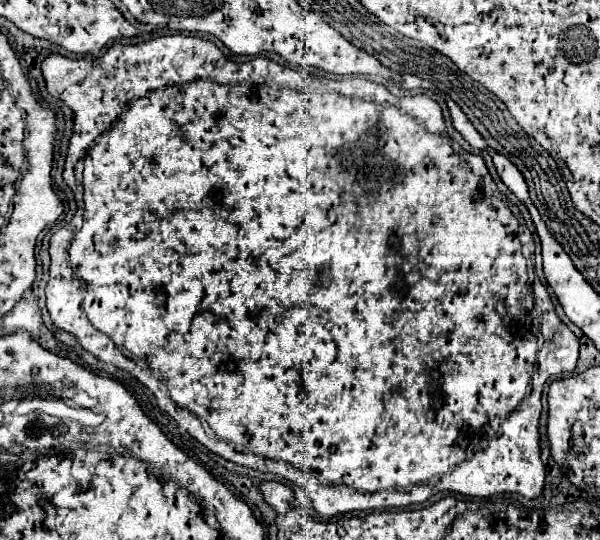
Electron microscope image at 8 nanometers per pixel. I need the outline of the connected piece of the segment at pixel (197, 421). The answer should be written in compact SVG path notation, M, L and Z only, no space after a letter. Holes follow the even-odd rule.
M168 35L168 37L158 37L158 39L152 39L152 41L146 41L146 43L138 43L138 45L120 45L120 43L114 43L114 45L112 45L112 47L110 47L110 49L108 49L108 51L106 51L106 53L104 53L104 55L102 55L102 57L96 57L96 59L78 59L78 61L74 61L74 59L68 59L68 57L64 57L64 55L50 55L50 57L48 57L48 59L44 59L44 63L42 63L42 73L44 73L44 79L46 79L46 85L48 85L48 93L50 93L50 95L54 95L54 97L58 97L58 99L62 99L62 101L64 101L64 103L66 103L66 105L68 105L68 107L70 107L70 109L72 109L72 111L74 111L74 135L72 135L72 139L70 139L70 147L68 147L68 155L66 155L66 167L64 167L64 179L66 179L66 183L68 183L68 185L70 185L70 189L72 189L72 191L74 191L74 195L76 195L76 203L78 203L78 211L76 211L76 215L74 215L74 219L72 219L72 221L70 221L70 223L68 223L68 225L66 225L66 227L62 227L62 229L60 229L60 231L56 231L56 233L54 233L54 235L52 235L52 239L50 239L50 255L52 255L52 265L50 265L50 281L48 281L48 285L46 285L46 307L48 307L48 311L50 311L50 317L52 317L52 321L54 321L54 325L56 325L56 327L58 327L58 329L64 329L64 331L68 331L68 333L72 333L72 335L74 335L74 337L76 337L76 339L78 339L78 341L80 341L80 345L82 345L82 347L84 347L84 349L86 349L86 351L90 351L90 353L92 353L92 355L94 355L94 357L98 357L98 359L100 359L100 361L104 361L104 363L112 363L112 365L116 365L116 367L120 367L120 369L126 369L126 371L128 371L128 373L130 373L130 375L134 375L134 377L136 377L136 379L138 379L138 381L140 381L140 383L144 383L144 385L146 385L146 387L148 387L148 389L150 389L150 391L152 391L152 393L154 393L154 395L156 395L156 399L158 399L158 407L160 407L160 409L162 409L162 411L166 411L166 413L168 413L168 415L170 415L170 417L172 417L172 419L174 419L174 421L176 421L176 423L178 423L178 425L180 425L180 427L184 427L184 429L186 429L186 431L188 431L188 433L190 433L190 435L192 435L192 437L194 437L194 439L198 439L198 441L200 441L200 443L202 443L202 445L204 445L204 447L208 447L208 449L210 449L210 451L212 451L212 453L216 453L216 455L220 455L220 457L224 457L224 459L226 459L226 461L232 461L232 463L236 463L236 465L244 465L244 467L252 467L252 469L258 469L258 471L268 471L268 473L278 473L278 475L282 475L282 463L284 463L284 461L286 461L286 463L288 463L288 464L289 464L289 465L292 465L292 466L291 466L291 467L296 467L296 469L300 469L300 471L306 471L306 473L314 473L314 475L312 475L312 485L310 485L310 493L308 493L308 491L309 491L309 485L308 485L308 487L304 487L304 488L305 488L305 489L306 489L306 490L307 490L307 495L308 495L308 497L309 497L309 498L310 498L310 500L311 500L311 501L312 501L312 504L313 504L313 507L314 507L314 509L316 509L316 511L318 511L318 515L322 515L322 519L330 519L330 517L334 517L334 515L340 515L340 513L350 513L350 511L370 511L370 509L372 509L372 511L376 511L376 509L388 509L388 507L408 507L408 505L418 505L418 503L424 503L424 501L426 501L426 499L428 499L428 497L430 497L430 495L434 495L434 493L438 493L438 491L450 491L450 489L452 489L452 491L456 491L456 493L462 493L462 495L472 495L472 497L490 497L490 495L492 495L492 493L520 493L520 495L524 495L524 497L528 497L528 499L536 499L536 497L538 497L538 495L540 495L540 493L542 493L542 491L544 491L544 481L546 481L546 471L544 471L544 465L542 465L542 459L540 459L540 433L538 433L538 425L540 425L540 413L542 413L542 401L541 401L541 397L542 397L542 389L544 389L544 383L546 383L546 381L548 381L548 379L550 379L550 377L552 377L552 375L560 375L560 373L572 373L572 371L574 371L574 367L576 367L576 359L578 359L578 345L580 345L580 343L578 343L578 337L576 337L576 335L574 335L574 333L572 333L572 331L570 331L570 329L568 329L568 326L567 326L567 325L566 325L566 324L564 324L564 323L563 323L563 322L562 322L562 321L561 321L561 319L560 319L560 318L559 318L559 317L558 317L558 315L557 315L557 314L556 314L556 311L555 311L555 307L554 307L554 305L553 305L553 303L552 303L552 301L551 301L551 298L550 298L550 295L549 295L549 294L548 294L548 292L547 292L547 290L546 290L546 288L545 288L545 286L544 286L544 285L543 285L543 284L542 284L542 283L541 283L541 281L540 281L540 283L535 283L535 280L536 280L536 278L538 278L538 277L537 277L537 275L536 275L536 273L535 273L535 267L534 267L534 264L533 264L533 262L532 262L532 261L531 261L531 260L528 260L528 259L526 259L526 258L525 258L525 257L524 257L524 256L523 256L523 255L522 255L522 253L520 253L520 239L518 239L518 219L516 219L516 217L514 217L514 215L512 215L512 211L510 211L510 209L508 209L508 207L506 207L506 203L504 203L504 201L502 201L502 199L498 199L498 197L496 197L496 195L494 195L494 193L492 193L492 191L490 191L490 189L488 189L488 187L486 187L486 185L484 185L484 183L482 183L482 179L476 179L476 175L472 175L472 171L470 171L470 167L468 167L468 163L466 163L466 161L464 161L464 157L462 157L462 155L458 155L458 153L456 153L456 151L454 151L454 149L452 149L452 145L450 145L450 141L448 141L448 139L446 139L446 137L440 137L440 135L448 135L448 133L446 133L446 129L444 129L444 117L442 117L442 109L440 109L440 105L438 105L438 103L436 103L436 101L434 101L434 99L430 99L430 97L426 97L426 95L414 95L414 97L396 97L396 95L392 95L392 93L390 93L390 91L388 91L388 89L386 89L386 87L384 87L384 85L378 85L378 83L375 83L375 82L372 82L372 81L366 81L366 79L358 79L358 77L354 77L354 79L342 79L342 81L336 81L336 79L328 79L328 77L318 77L318 75L310 75L310 73L308 73L308 79L306 79L306 83L304 83L304 77L302 77L302 73L298 73L298 71L294 71L294 69L290 69L290 67L284 67L284 65L278 65L278 63L274 63L274 61L270 61L270 59L268 59L268 57L256 57L256 59L252 59L252 61L248 61L248 63L234 63L234 61L228 61L228 59L226 59L226 57L224 57L224 55L222 55L222 51L220 51L220 49L218 49L218 47L216 47L216 45L214 45L214 43L212 43L212 41L206 41L206 39L200 39L200 37L186 37L186 35ZM82 157L84 157L84 181L82 181L82 183L84 183L84 201L82 201L82 183L80 183L80 181L76 181L76 177L74 177L74 165L76 165L76 163L78 163L78 159L82 159ZM444 339L446 339L446 343L448 343L448 345L450 345L450 357L448 357L448 359L446 359L446 357L444 357L444 359L442 359L442 353L444 353ZM436 357L440 357L440 359L438 359L438 363L434 363L434 367L436 367L436 365L438 365L438 371L434 371L434 373L438 373L438 377L434 377L434 373L432 373L432 367L430 367L430 365L432 365L432 363L426 363L426 359L430 359L430 361L432 361L432 359L436 359ZM432 385L438 385L438 387L440 387L440 389L438 389L438 391L440 391L440 393L442 393L442 405L438 405L438 407L436 407L436 409L430 409L430 401L428 401L428 397L430 397L430 393L428 393L428 391L430 391L430 389L428 389L428 387L432 387ZM452 467L456 467L456 469L454 469L454 471L452 471L452 473L448 473L448 475L444 475L444 479L432 479L432 477L436 477L436 475L442 475L442 473L446 473L446 471L450 471L450 469L452 469ZM315 475L318 475L318 477L320 477L320 479L322 479L322 481L326 481L326 483L344 483L344 485L323 485L323 484L321 484L321 483L320 483L320 482L319 482L319 481L318 481L318 479L316 479L316 476L315 476ZM400 487L408 487L408 491L382 491L382 489L400 489Z

